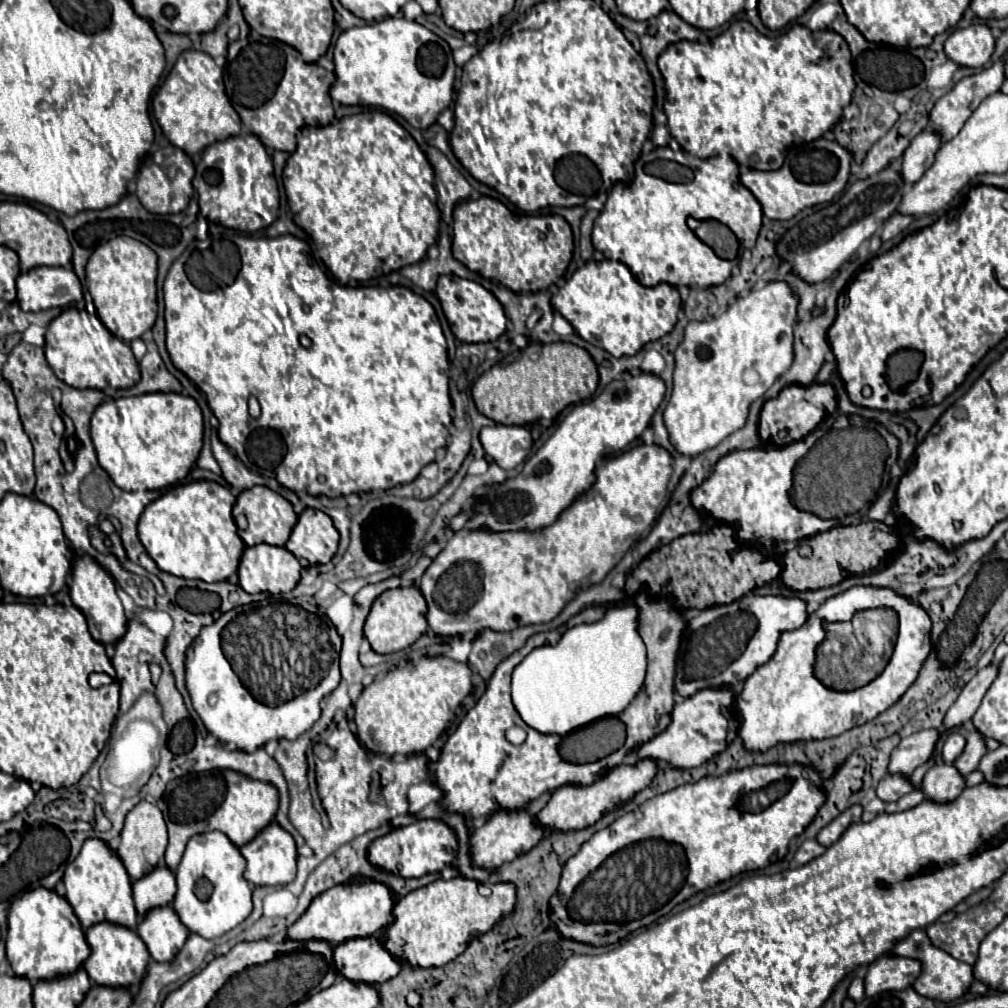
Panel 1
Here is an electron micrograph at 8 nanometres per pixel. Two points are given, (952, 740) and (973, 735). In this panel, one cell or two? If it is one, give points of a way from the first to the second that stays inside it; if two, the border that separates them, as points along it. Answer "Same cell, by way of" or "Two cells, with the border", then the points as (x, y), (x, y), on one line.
Two cells, with the border (952, 764), (962, 754), (962, 751), (966, 746), (965, 736)

